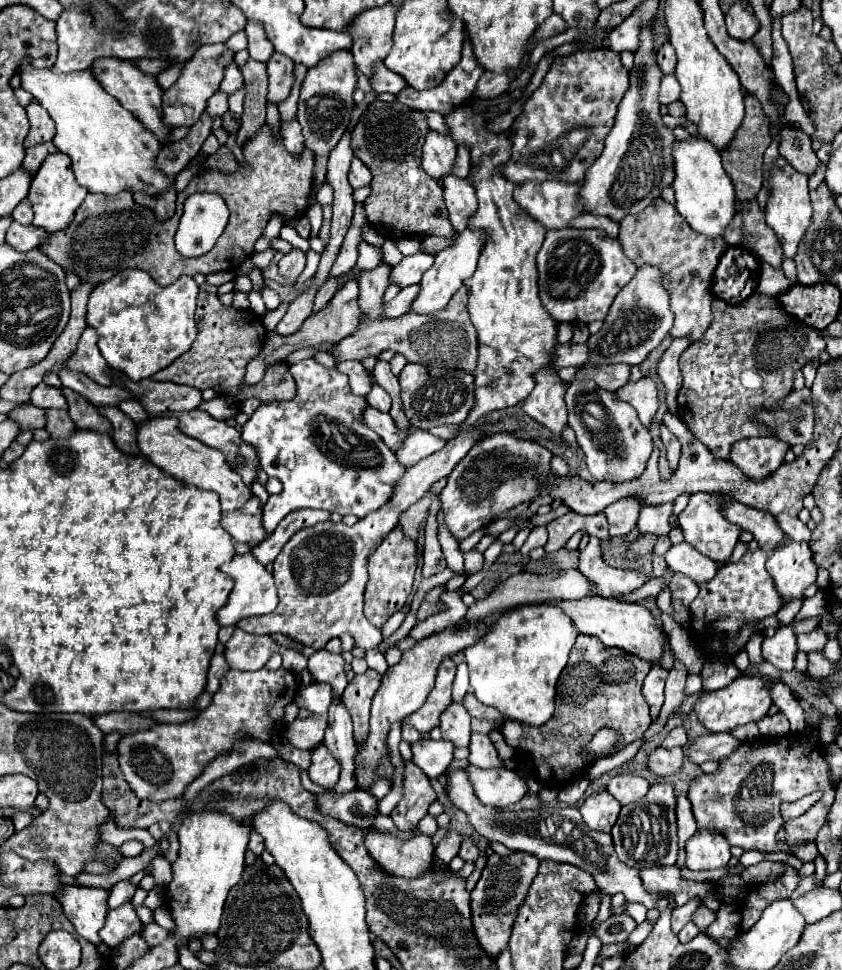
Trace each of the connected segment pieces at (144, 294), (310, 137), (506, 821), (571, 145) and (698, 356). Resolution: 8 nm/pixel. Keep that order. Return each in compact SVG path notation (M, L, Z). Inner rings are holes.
M125 270L93 288L87 302L87 326L91 326L97 332L99 336L97 346L105 356L107 364L137 382L143 378L151 378L161 368L167 368L173 360L177 360L191 348L197 336L193 318L195 298L197 298L197 282L191 276L181 276L177 282L163 288L155 284L151 276L145 274L143 270Z
M333 52L333 56L327 56L321 60L321 64L309 68L303 84L301 84L301 96L299 96L299 110L297 110L297 122L303 128L305 146L313 150L315 154L315 186L311 194L311 204L315 204L315 192L325 180L327 174L327 158L333 146L339 142L343 132L349 126L349 116L353 112L353 90L357 86L355 76L355 64L351 52Z
M457 770L455 774L449 776L447 780L447 796L451 802L463 810L469 816L469 822L489 842L501 842L507 848L515 852L529 852L539 860L557 860L557 862L567 862L573 864L593 876L597 882L599 890L603 894L615 896L623 894L627 902L639 902L645 908L657 908L657 902L661 898L669 896L659 896L659 894L649 894L641 886L639 872L635 868L629 868L623 864L611 842L611 834L603 832L593 832L587 828L587 824L581 820L581 814L577 808L557 808L557 806L541 806L539 810L519 810L519 812L509 812L509 810L497 810L491 806L483 806L477 796L473 794L473 786L467 780L467 774L463 770Z
M597 50L597 52L573 52L569 56L557 56L545 74L541 86L531 94L531 98L523 104L523 112L515 118L511 126L511 142L513 154L499 172L515 182L523 184L527 180L545 182L545 180L559 180L559 182L581 182L585 172L595 162L595 158L603 150L605 136L613 126L611 106L617 106L623 98L623 92L629 88L629 72L623 68L619 54L613 50Z
M753 292L741 304L727 304L725 300L715 298L713 304L713 324L707 328L705 336L693 342L679 360L683 386L679 390L677 416L687 424L691 434L701 440L715 458L727 460L729 450L737 440L753 438L753 436L769 436L773 434L773 426L757 422L757 414L761 410L777 412L779 402L791 392L795 372L799 372L809 360L819 358L825 350L825 340L819 336L815 328L801 324L793 316L785 314L775 298Z

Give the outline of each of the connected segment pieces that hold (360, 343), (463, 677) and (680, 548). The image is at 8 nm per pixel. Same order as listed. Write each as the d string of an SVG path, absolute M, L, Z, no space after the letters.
M461 286L447 308L437 314L405 314L391 320L361 322L359 330L345 340L341 340L331 356L337 364L345 360L363 360L367 356L379 356L383 350L395 350L403 354L409 362L417 362L427 368L459 368L473 374L477 366L477 332L467 314L467 288Z
M461 662L457 664L457 676L453 682L453 700L463 700L467 690L469 690L469 672L467 672L467 664Z
M687 542L671 546L671 550L665 554L665 560L675 572L681 572L681 574L689 576L697 584L713 580L713 576L717 572L717 566L719 566L717 562L703 556L699 550L695 550Z

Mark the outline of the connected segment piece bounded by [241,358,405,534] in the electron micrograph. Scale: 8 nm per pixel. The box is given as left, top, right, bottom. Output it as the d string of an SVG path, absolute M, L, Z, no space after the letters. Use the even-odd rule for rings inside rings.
M311 358L289 366L289 372L297 382L297 396L291 402L261 404L241 430L241 438L257 452L259 466L283 484L283 492L269 496L263 508L265 530L271 534L289 512L301 508L355 514L361 520L385 506L405 468L363 424L365 398L349 396L347 376Z

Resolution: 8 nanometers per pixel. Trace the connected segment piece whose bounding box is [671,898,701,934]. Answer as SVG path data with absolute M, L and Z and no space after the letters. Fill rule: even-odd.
M691 898L685 906L677 906L675 910L673 910L673 916L671 916L671 928L673 928L673 932L675 934L679 934L679 930L691 920L691 916L693 916L693 912L697 910L701 906L701 902L699 902L699 898Z

